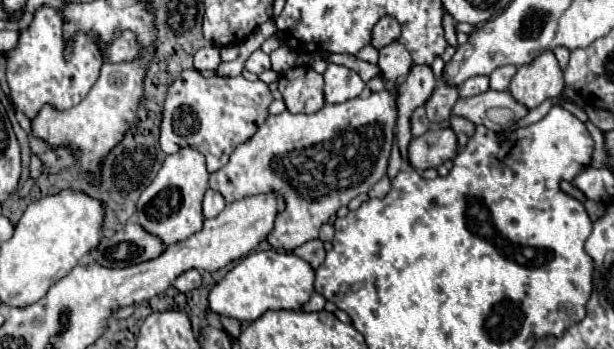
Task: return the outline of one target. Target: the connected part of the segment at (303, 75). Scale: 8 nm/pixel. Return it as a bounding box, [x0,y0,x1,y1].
[278,67,326,113]

